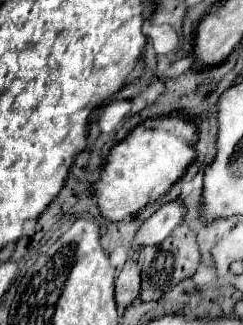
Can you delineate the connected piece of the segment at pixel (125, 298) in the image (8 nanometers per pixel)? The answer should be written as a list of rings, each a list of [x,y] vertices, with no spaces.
[[[129,259],[115,279],[115,301],[119,307],[125,309],[139,297],[139,283],[141,283],[139,265],[133,259]]]

